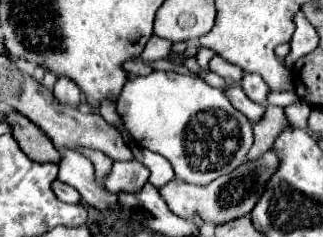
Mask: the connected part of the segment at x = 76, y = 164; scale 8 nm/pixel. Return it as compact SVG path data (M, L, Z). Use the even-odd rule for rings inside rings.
M64 149L58 167L60 167L58 179L72 185L88 205L92 205L96 209L110 207L120 215L116 195L98 187L98 183L94 181L94 167L84 155L80 155L78 151L72 151L72 149Z

